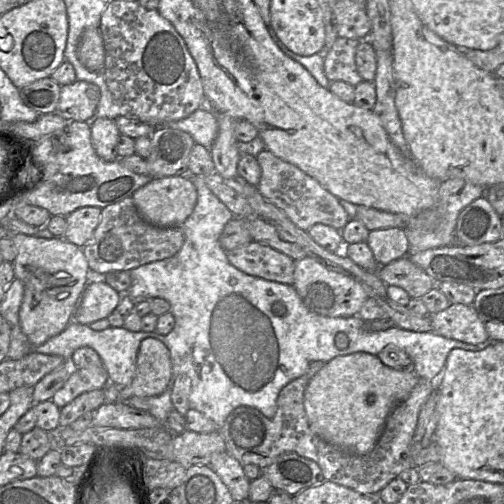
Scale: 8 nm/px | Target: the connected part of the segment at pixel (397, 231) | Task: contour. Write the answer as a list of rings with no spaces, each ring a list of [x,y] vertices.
[[[403,228],[372,230],[366,243],[381,266],[408,255],[409,241]]]

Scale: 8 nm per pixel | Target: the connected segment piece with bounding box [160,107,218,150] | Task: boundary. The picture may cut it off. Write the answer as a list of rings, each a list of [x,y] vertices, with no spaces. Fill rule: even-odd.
[[[201,107],[184,119],[160,126],[187,132],[192,136],[196,144],[200,144],[209,150],[218,133],[216,114],[208,112]]]

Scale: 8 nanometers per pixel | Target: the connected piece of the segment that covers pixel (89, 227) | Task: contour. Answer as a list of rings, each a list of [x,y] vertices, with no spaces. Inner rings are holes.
[[[96,206],[78,208],[65,217],[67,229],[64,239],[83,247],[92,237],[101,218],[102,209]]]

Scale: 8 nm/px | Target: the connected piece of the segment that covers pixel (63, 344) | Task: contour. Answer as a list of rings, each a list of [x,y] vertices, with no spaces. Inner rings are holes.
[[[187,173],[185,176],[197,189],[197,203],[191,215],[181,225],[184,243],[172,257],[154,261],[129,270],[131,285],[123,295],[135,300],[163,298],[171,306],[170,312],[175,318],[174,328],[167,335],[153,332],[131,332],[124,327],[108,327],[102,331],[92,330],[88,325],[71,321],[58,335],[45,343],[32,347],[32,351],[46,355],[59,355],[70,361],[73,353],[80,347],[93,348],[100,356],[107,369],[110,383],[104,388],[104,403],[119,402],[119,394],[123,387],[131,384],[136,374],[136,361],[140,343],[145,338],[155,338],[164,343],[170,351],[172,378],[167,389],[157,396],[147,398],[148,412],[162,425],[169,413],[175,409],[171,401],[174,379],[179,374],[187,375],[191,380],[189,406],[211,419],[220,428],[229,414],[240,406],[258,409],[264,416],[271,419],[277,411],[277,398],[281,389],[289,382],[304,375],[312,362],[328,362],[337,356],[365,352],[378,355],[387,345],[395,345],[405,351],[412,359],[414,373],[419,378],[437,381],[442,375],[448,354],[459,348],[480,351],[493,341],[474,345],[449,339],[434,332],[414,332],[397,326],[382,331],[371,331],[358,315],[351,317],[326,317],[310,311],[301,300],[292,285],[265,280],[246,274],[234,267],[227,258],[227,252],[219,242],[220,235],[227,224],[235,216],[226,205],[207,187],[202,176]],[[345,333],[349,344],[345,349],[335,346],[335,336]]]

